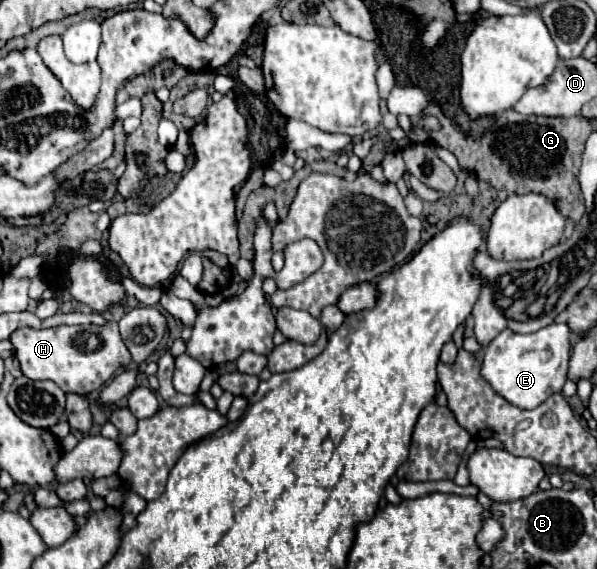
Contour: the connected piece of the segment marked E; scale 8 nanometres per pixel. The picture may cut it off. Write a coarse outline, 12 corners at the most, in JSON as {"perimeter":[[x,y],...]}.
{"perimeter":[[504,329],[484,349],[482,377],[534,409],[562,391],[570,329]]}

